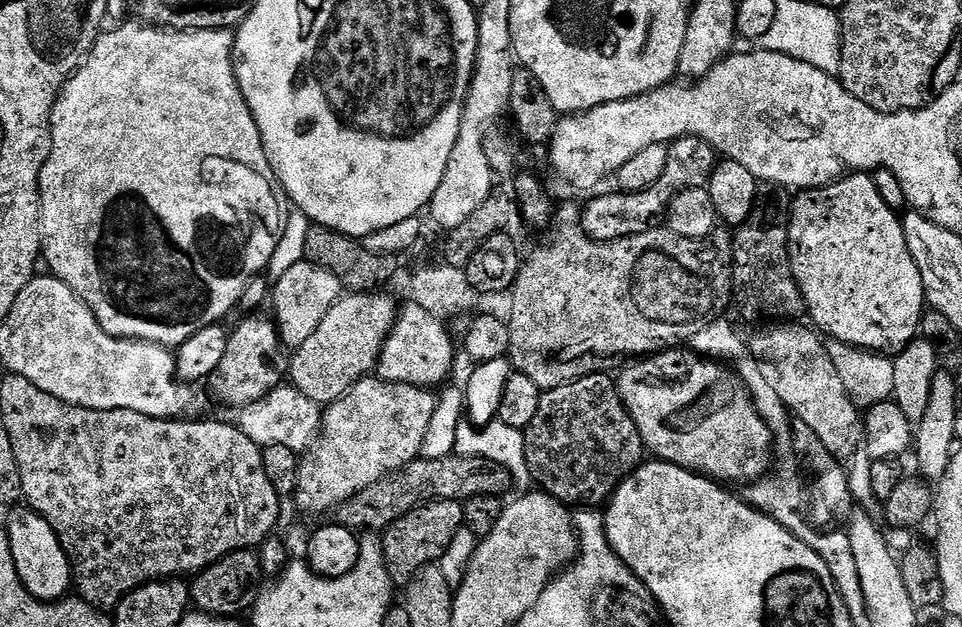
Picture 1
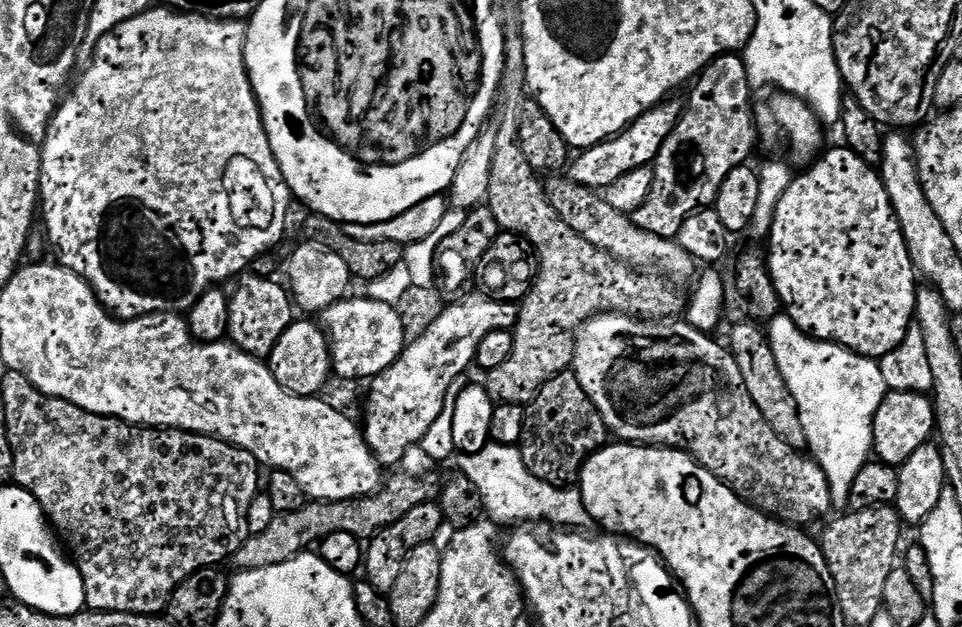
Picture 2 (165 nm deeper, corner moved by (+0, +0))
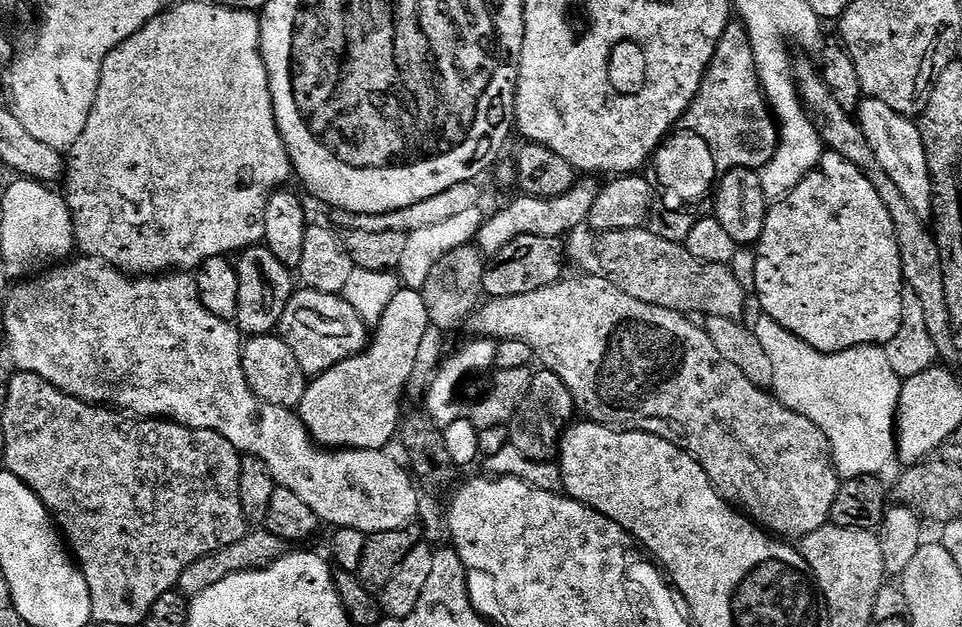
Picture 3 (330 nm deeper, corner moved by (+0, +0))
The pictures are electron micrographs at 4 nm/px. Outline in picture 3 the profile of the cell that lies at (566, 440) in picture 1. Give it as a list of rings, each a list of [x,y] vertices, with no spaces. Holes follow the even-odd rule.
[[[547,370],[532,372],[532,385],[522,398],[518,410],[507,425],[508,443],[517,448],[518,454],[524,456],[525,461],[540,462],[557,451],[562,433],[573,423],[572,412],[577,411],[577,406],[572,401],[570,390],[558,378],[558,374]]]

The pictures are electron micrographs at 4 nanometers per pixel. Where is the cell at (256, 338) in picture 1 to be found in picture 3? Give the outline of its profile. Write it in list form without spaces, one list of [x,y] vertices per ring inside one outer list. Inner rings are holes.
[[[253,246],[239,253],[235,261],[238,274],[238,314],[234,321],[245,337],[266,336],[275,333],[280,327],[282,314],[294,291],[293,269],[282,266],[274,254],[263,246]]]

